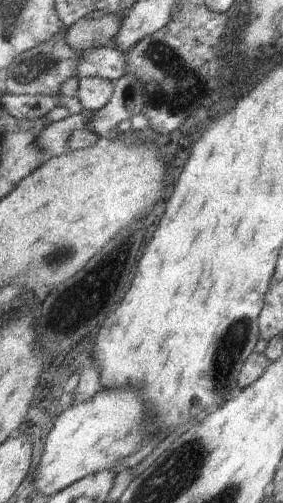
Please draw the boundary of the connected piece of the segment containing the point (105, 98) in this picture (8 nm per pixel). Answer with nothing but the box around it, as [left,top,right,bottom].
[76,78,115,112]

